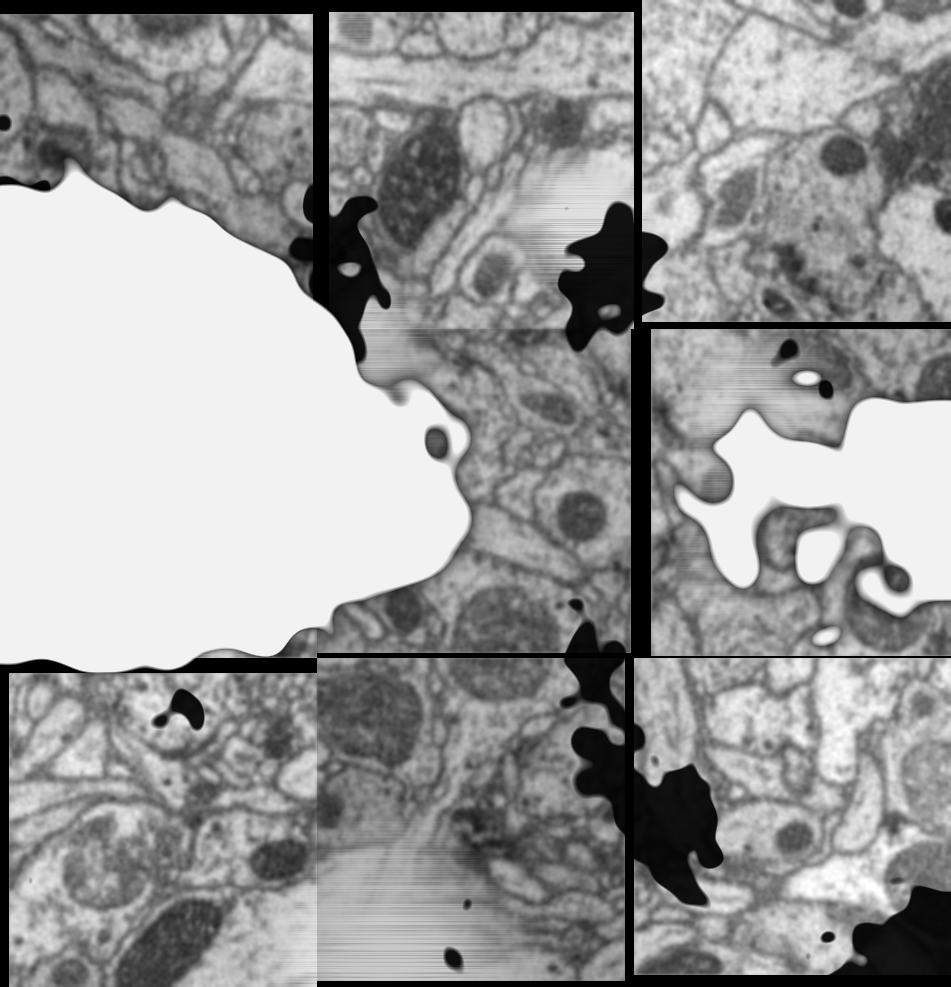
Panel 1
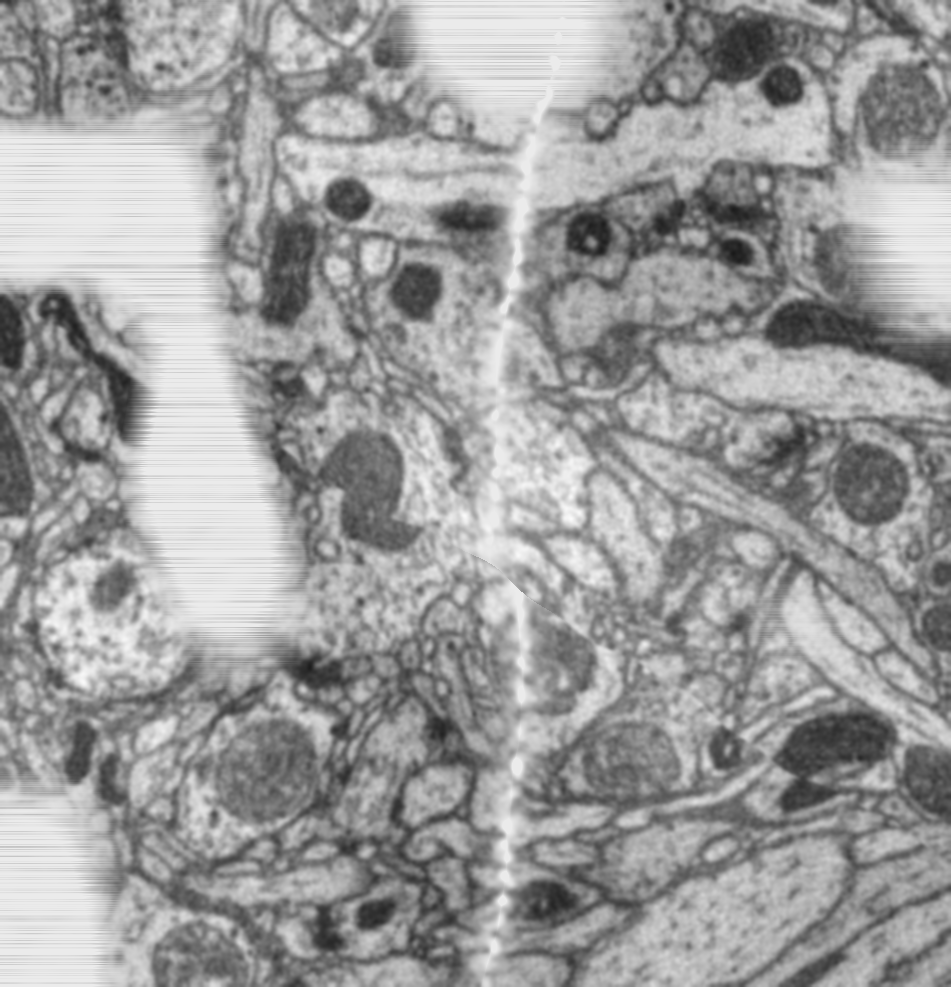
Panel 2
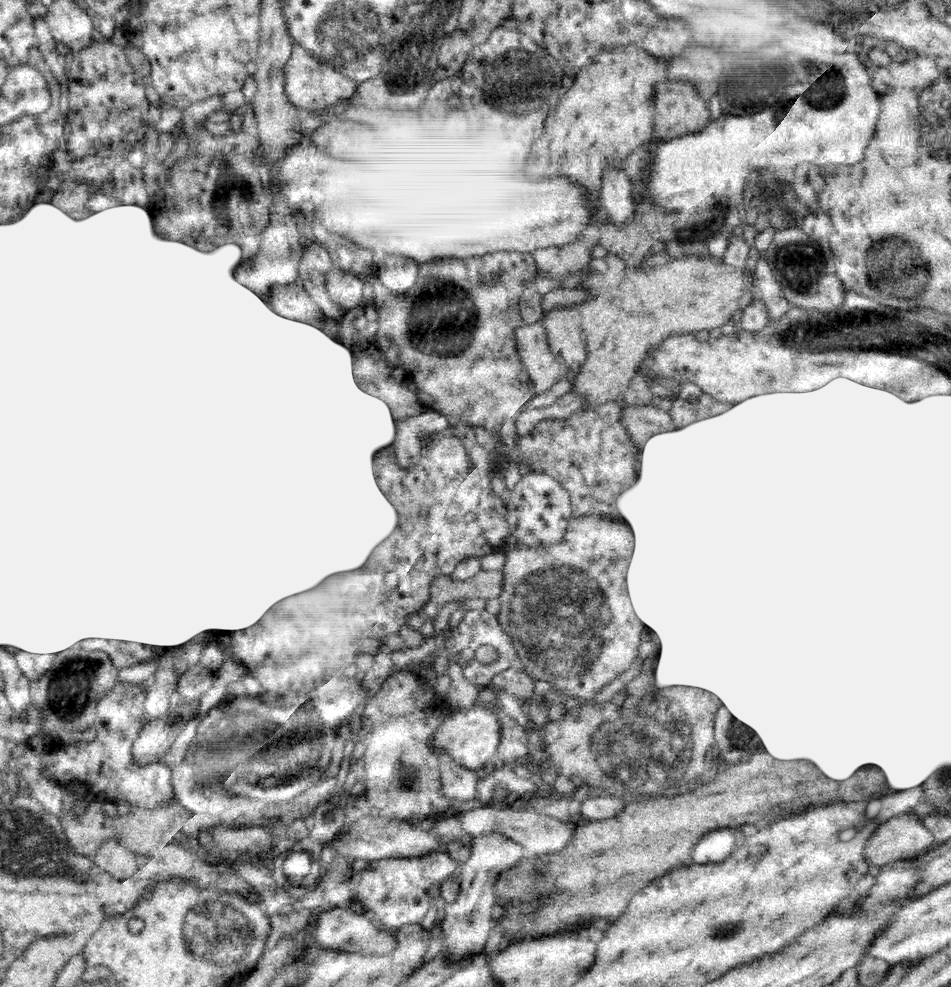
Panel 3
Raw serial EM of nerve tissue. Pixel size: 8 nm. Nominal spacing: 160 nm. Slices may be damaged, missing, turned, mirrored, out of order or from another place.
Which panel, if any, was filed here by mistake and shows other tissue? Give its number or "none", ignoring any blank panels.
none

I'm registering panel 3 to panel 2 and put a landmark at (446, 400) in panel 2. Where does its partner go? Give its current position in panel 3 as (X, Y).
(477, 422)

